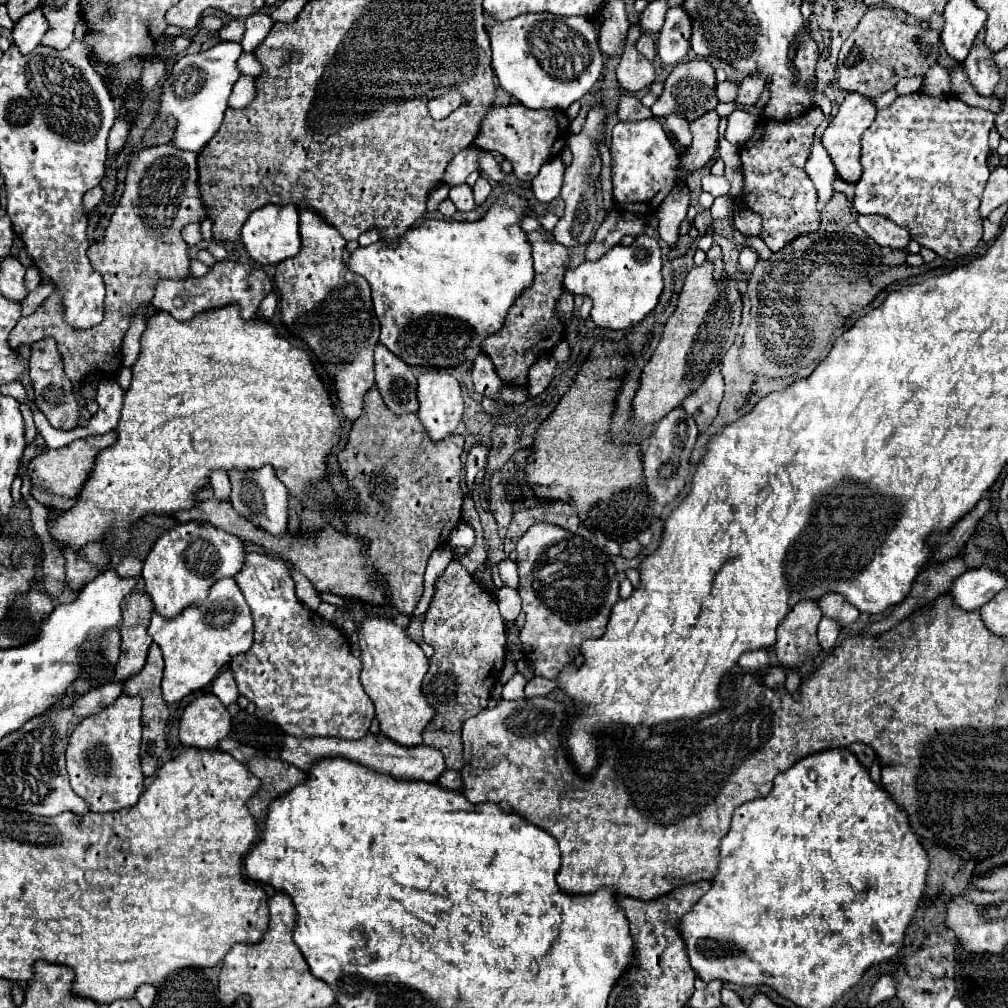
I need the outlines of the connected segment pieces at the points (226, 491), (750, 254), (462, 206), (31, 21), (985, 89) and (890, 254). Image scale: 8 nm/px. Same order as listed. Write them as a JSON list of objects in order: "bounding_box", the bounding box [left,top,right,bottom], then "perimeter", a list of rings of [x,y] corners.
[{"bounding_box":[210,470,230,500],"perimeter":[[[212,470],[210,480],[212,480],[212,488],[214,488],[216,496],[228,500],[228,498],[230,498],[230,482],[228,482],[228,474],[226,474],[224,470]]]},{"bounding_box":[736,246,758,280],"perimeter":[[[744,246],[742,252],[740,252],[740,258],[738,258],[738,270],[736,270],[736,274],[744,276],[742,280],[748,280],[748,276],[752,274],[752,270],[756,266],[756,260],[758,260],[756,250],[752,250],[750,246]]]},{"bounding_box":[448,184,474,212],"perimeter":[[[460,184],[460,186],[450,186],[450,194],[448,198],[456,204],[456,208],[460,212],[468,212],[474,208],[474,198],[472,198],[472,188],[468,184]]]},{"bounding_box":[12,8,48,54],"perimeter":[[[36,8],[14,24],[12,42],[18,46],[18,50],[22,54],[28,54],[40,44],[46,30],[48,30],[48,22],[46,22],[42,10]]]},{"bounding_box":[964,42,1000,96],"perimeter":[[[978,42],[972,46],[968,58],[964,60],[964,68],[976,92],[980,96],[992,96],[994,86],[1000,80],[1000,72],[998,72],[998,66],[994,64],[992,52],[986,48],[984,42]]]},{"bounding_box":[882,248,906,270],"perimeter":[[[882,248],[882,266],[884,266],[884,270],[904,264],[904,260],[906,260],[906,252],[892,250],[892,248]]]}]

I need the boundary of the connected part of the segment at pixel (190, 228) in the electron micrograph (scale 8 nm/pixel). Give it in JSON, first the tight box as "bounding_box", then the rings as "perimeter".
{"bounding_box":[182,224,202,246],"perimeter":[[[188,224],[184,230],[182,230],[182,238],[188,246],[196,246],[202,242],[202,234],[200,234],[200,224]]]}

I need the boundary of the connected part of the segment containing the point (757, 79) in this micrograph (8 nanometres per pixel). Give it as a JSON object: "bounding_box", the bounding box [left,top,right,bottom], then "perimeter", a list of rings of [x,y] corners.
{"bounding_box":[736,74,764,104],"perimeter":[[[756,74],[756,76],[746,76],[744,80],[742,80],[742,84],[740,84],[740,92],[738,92],[738,98],[736,98],[736,102],[740,102],[740,104],[756,104],[758,102],[758,98],[760,98],[760,94],[762,94],[762,90],[764,90],[764,78],[760,76],[760,74]]]}

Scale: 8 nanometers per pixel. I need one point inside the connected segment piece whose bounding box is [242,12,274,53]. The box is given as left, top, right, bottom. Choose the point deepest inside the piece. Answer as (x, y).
(258, 25)

